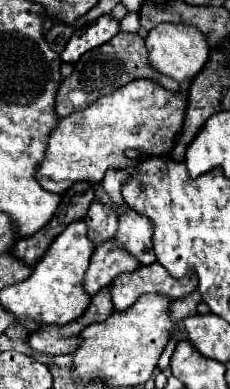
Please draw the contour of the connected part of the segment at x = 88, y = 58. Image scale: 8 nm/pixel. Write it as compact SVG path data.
M118 32L110 42L86 52L76 64L74 64L74 72L72 76L68 76L56 94L56 114L60 118L78 112L86 106L90 106L92 102L96 102L100 96L106 96L110 92L114 92L116 88L138 80L138 78L146 78L146 80L154 80L158 86L170 90L170 92L178 92L178 82L170 80L168 76L162 76L160 72L154 72L154 68L150 68L150 62L146 60L146 46L144 40L138 38L136 34L124 34Z

